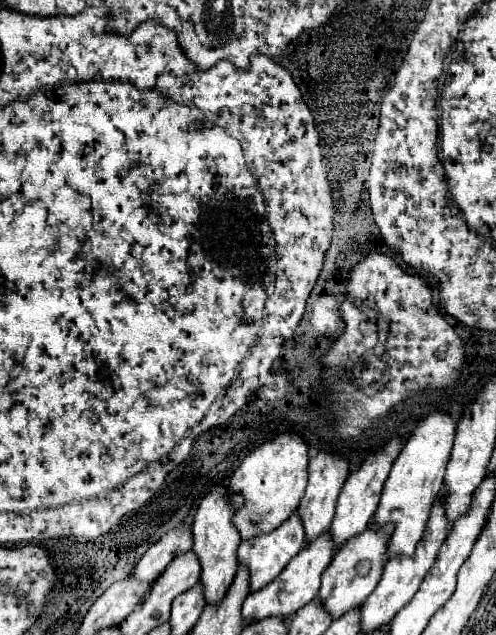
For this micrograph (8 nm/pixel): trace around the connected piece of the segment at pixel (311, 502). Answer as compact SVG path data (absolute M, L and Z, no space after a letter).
M320 452L320 454L316 454L316 456L310 460L306 494L304 494L304 498L300 500L300 506L298 506L298 516L300 516L302 526L304 526L306 542L312 542L312 540L316 540L318 536L322 536L322 534L328 532L330 522L332 522L332 518L334 518L336 498L338 498L340 488L344 486L346 478L348 478L348 460L346 460L346 458Z

